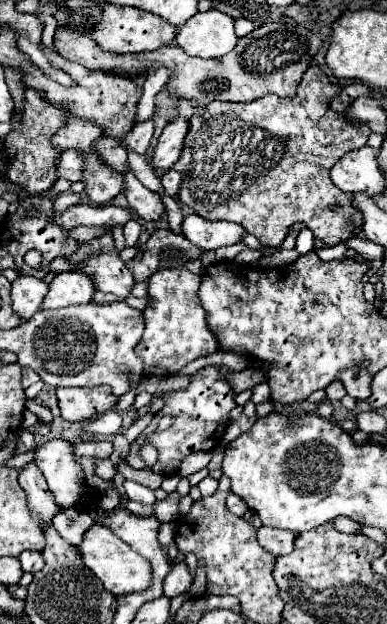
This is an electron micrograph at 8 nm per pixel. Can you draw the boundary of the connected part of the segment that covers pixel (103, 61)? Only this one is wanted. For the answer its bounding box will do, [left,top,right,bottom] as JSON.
[53,24,325,104]

